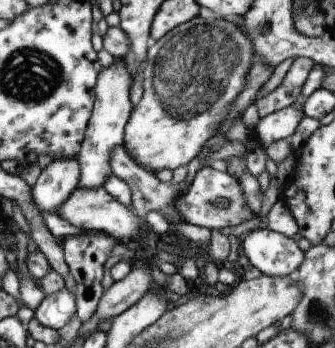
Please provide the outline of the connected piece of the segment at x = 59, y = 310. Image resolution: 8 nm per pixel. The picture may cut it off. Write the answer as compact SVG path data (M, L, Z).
M65 287L44 296L41 304L33 310L33 318L47 328L59 330L75 315L75 298Z

